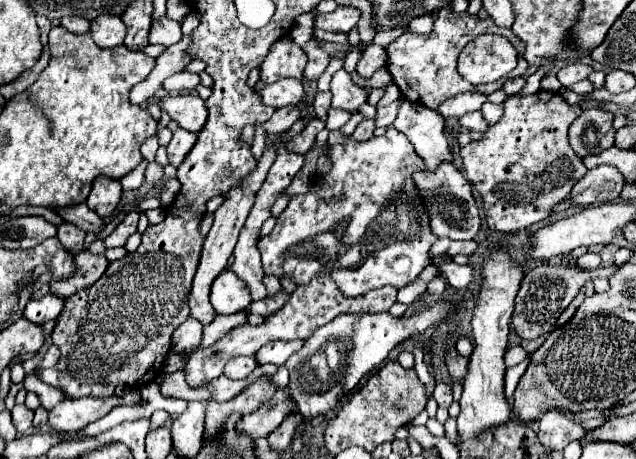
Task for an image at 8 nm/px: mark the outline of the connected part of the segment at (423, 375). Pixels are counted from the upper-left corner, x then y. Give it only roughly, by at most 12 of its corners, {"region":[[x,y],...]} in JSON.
{"region":[[421,345],[413,350],[414,369],[429,397],[436,381],[424,363]]}

